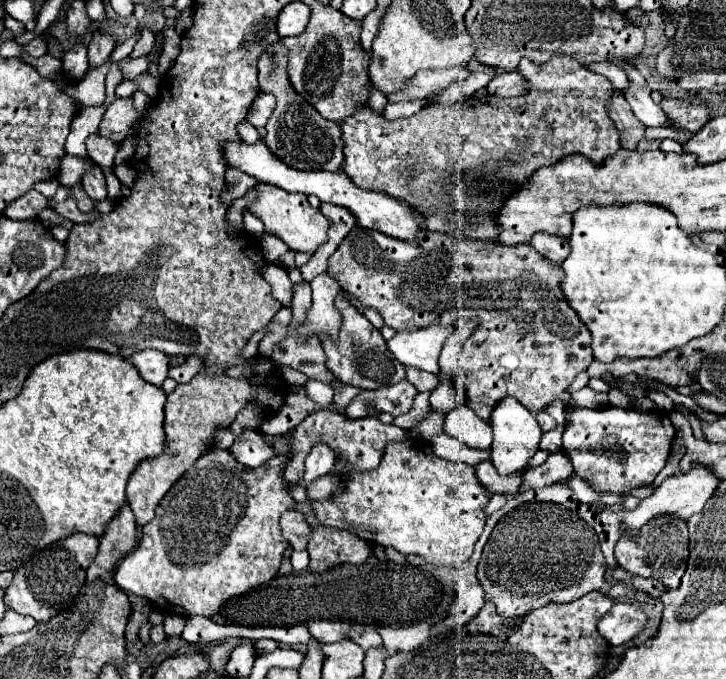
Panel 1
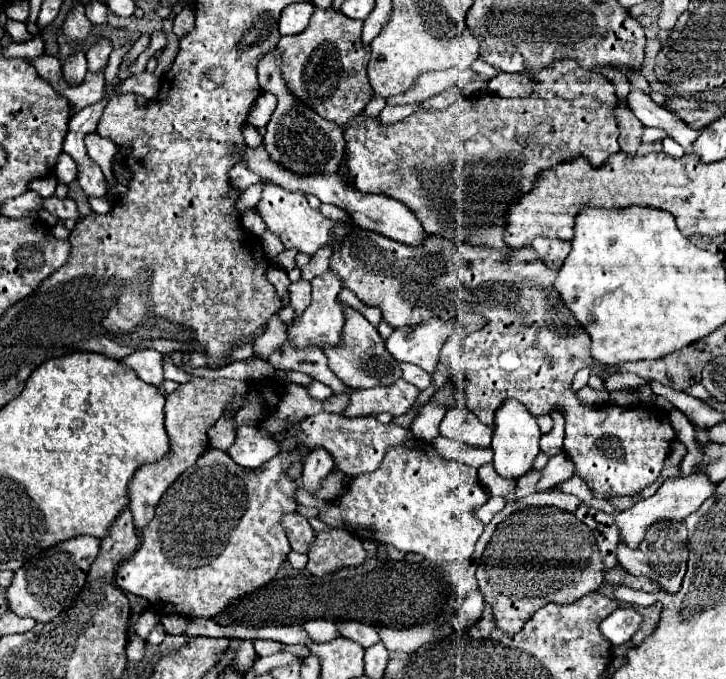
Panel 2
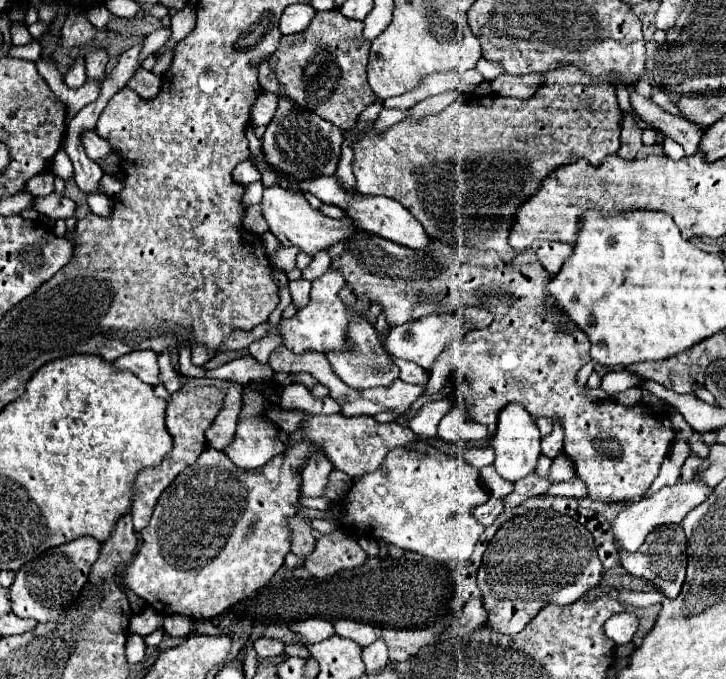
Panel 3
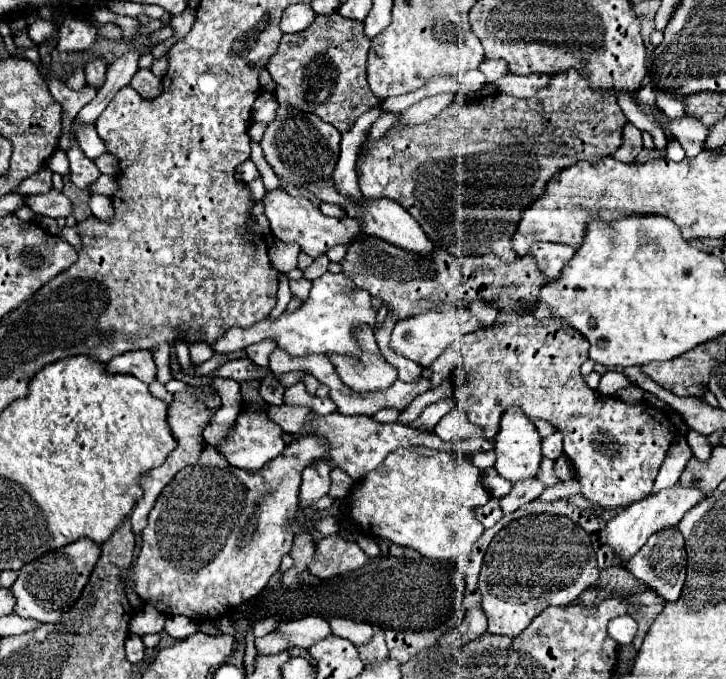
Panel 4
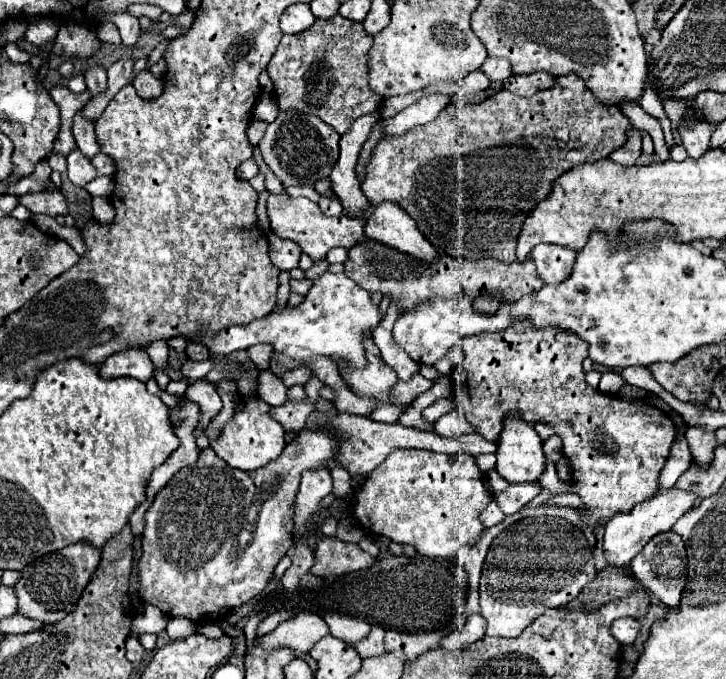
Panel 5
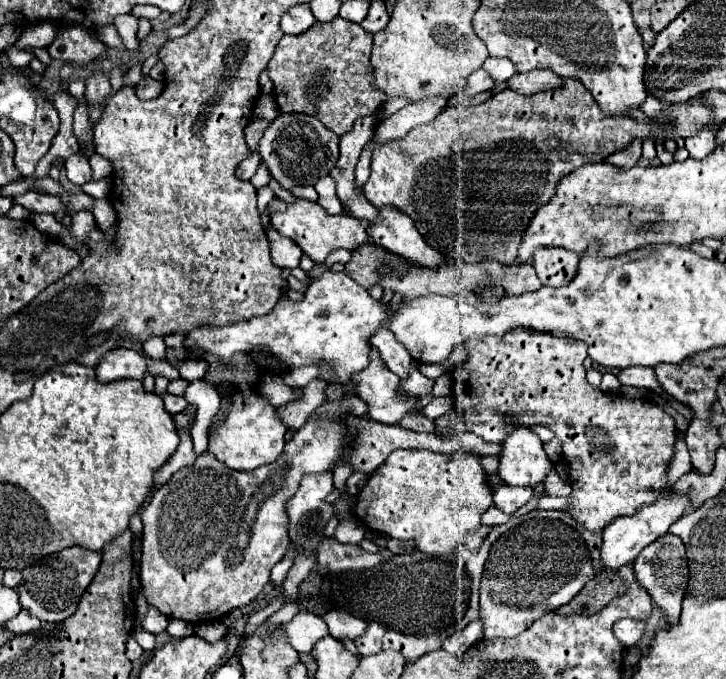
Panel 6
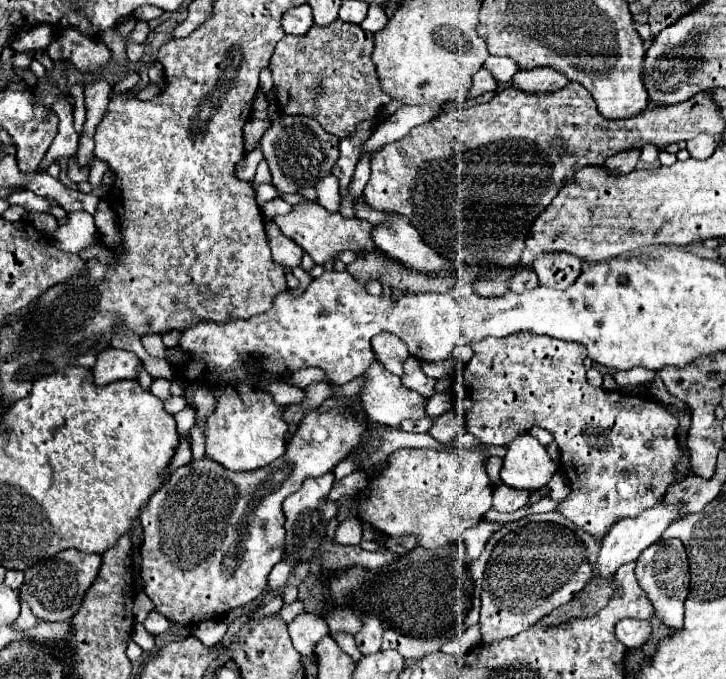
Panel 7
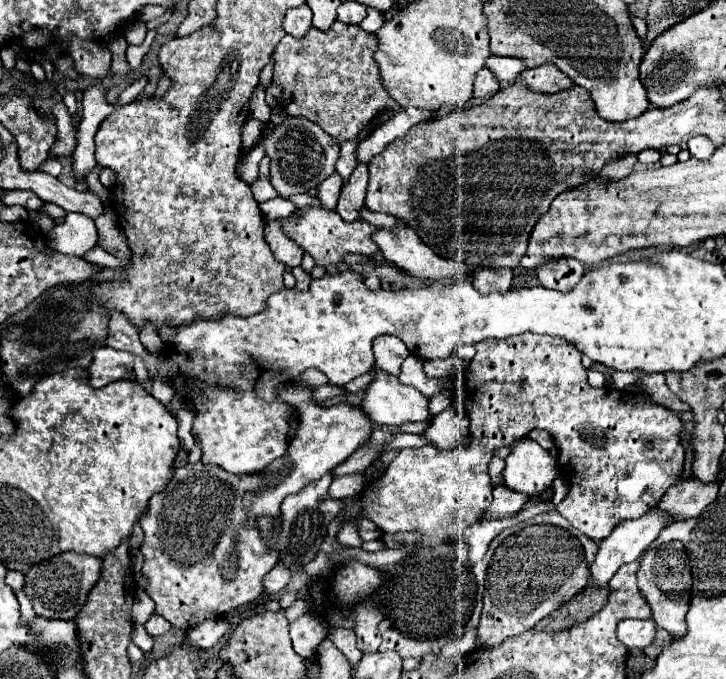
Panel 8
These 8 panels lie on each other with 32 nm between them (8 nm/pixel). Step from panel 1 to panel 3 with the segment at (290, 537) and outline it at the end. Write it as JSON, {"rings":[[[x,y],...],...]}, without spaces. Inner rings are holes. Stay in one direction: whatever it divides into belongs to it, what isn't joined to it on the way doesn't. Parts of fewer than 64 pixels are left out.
{"rings":[[[296,514],[292,518],[286,518],[286,526],[290,528],[290,536],[292,536],[292,552],[298,556],[308,556],[316,540],[308,520]]]}

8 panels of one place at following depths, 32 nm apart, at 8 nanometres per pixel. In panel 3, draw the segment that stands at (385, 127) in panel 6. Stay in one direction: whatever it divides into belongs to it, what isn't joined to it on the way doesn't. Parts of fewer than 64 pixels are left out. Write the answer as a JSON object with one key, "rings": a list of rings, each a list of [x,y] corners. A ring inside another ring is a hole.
{"rings":[[[450,90],[450,92],[444,92],[444,94],[438,94],[438,96],[430,96],[426,100],[422,100],[418,106],[414,106],[410,110],[410,116],[426,116],[426,114],[436,114],[440,112],[442,108],[450,106],[452,102],[458,100],[458,92],[456,90]]]}

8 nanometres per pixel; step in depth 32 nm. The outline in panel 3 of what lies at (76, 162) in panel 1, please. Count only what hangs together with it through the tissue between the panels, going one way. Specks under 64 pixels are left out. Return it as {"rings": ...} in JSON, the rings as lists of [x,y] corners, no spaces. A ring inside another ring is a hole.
{"rings":[[[62,150],[58,158],[52,162],[52,174],[60,176],[64,182],[72,180],[72,160],[68,160],[68,154]]]}

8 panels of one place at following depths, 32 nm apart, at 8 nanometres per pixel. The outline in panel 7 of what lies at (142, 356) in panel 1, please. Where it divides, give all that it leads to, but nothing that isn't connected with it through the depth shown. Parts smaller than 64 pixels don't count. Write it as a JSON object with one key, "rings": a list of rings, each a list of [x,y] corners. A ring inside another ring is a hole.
{"rings":[[[108,348],[108,352],[100,354],[100,360],[96,360],[96,366],[92,368],[96,384],[110,384],[114,380],[124,380],[124,378],[138,378],[142,360],[128,350],[116,350]]]}

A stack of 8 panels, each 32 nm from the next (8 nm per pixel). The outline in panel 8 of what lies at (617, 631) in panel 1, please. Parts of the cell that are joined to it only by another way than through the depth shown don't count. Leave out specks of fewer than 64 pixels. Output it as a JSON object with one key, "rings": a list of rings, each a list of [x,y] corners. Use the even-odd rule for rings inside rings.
{"rings":[[[622,620],[618,622],[618,640],[628,648],[646,648],[654,640],[654,620]]]}

